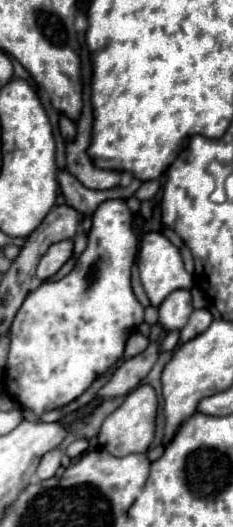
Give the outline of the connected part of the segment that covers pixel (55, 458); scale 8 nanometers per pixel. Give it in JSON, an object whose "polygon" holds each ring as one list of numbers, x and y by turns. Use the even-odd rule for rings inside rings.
{"polygon":[[50,450,46,456,42,456,40,460,40,466,36,470,36,476,40,480,46,480,46,478,52,478,60,466,60,450]]}

